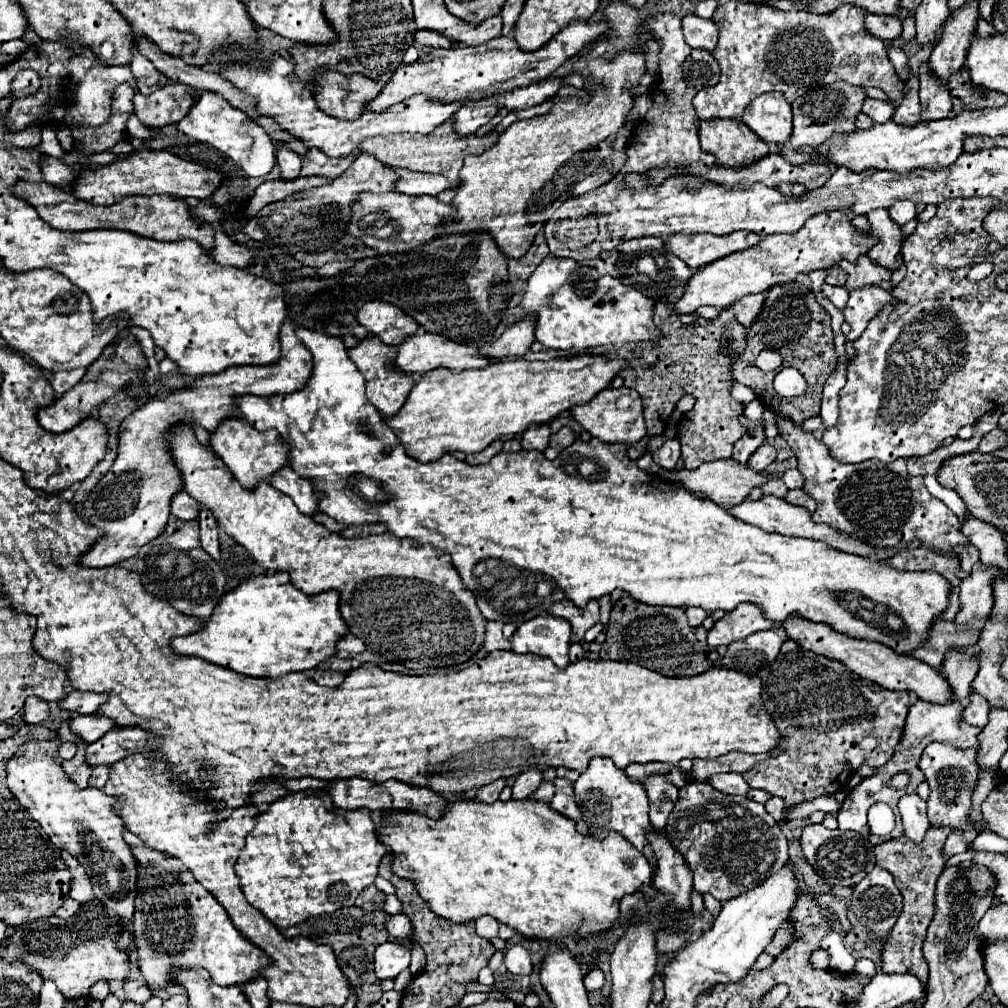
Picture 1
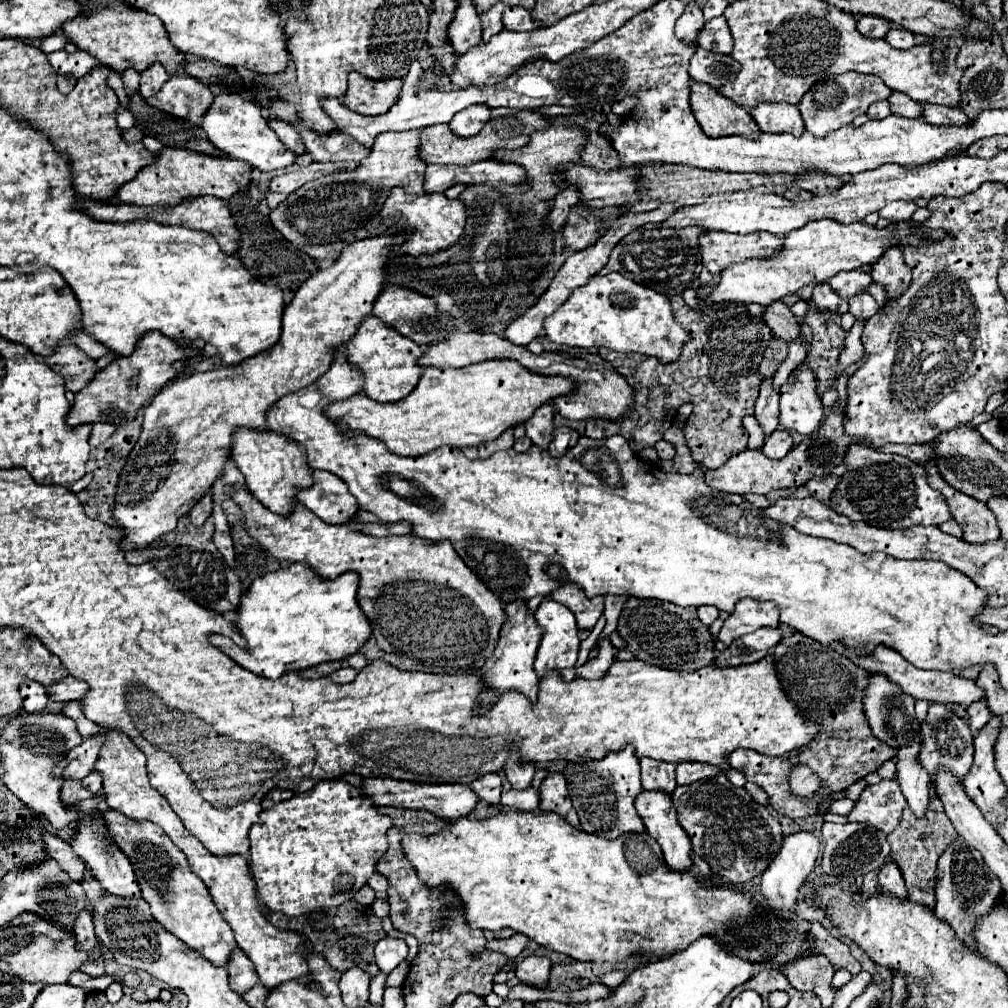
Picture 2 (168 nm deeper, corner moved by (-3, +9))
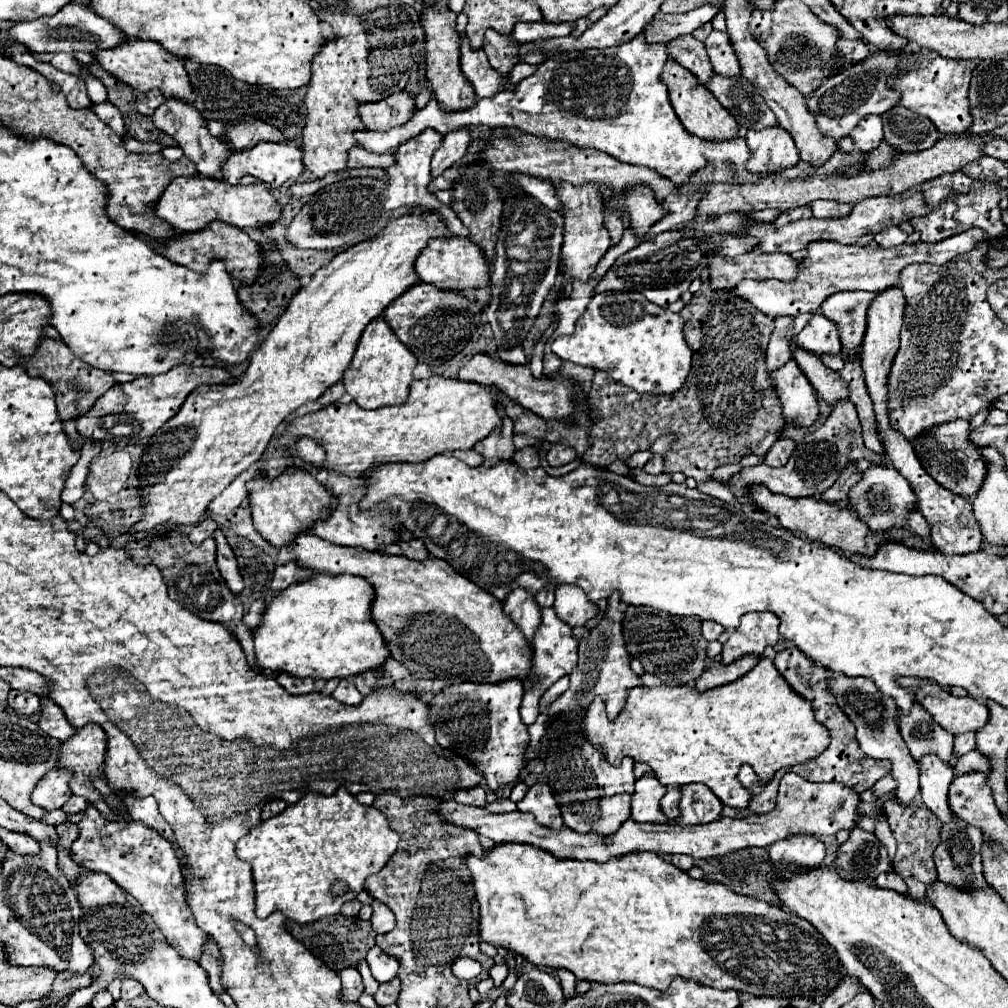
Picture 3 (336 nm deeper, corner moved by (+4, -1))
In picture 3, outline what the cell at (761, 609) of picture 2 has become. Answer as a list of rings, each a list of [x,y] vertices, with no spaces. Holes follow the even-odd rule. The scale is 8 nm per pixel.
[[[746,613],[740,625],[730,633],[722,647],[722,661],[732,663],[742,655],[762,655],[768,645],[776,645],[780,639],[778,617],[772,613]]]

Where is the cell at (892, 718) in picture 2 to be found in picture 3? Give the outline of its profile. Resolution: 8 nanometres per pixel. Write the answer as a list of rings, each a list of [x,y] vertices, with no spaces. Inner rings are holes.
[[[834,673],[828,681],[832,685],[832,691],[836,693],[838,705],[844,709],[844,713],[850,717],[850,721],[856,725],[856,739],[860,743],[860,749],[868,755],[868,757],[878,757],[878,759],[888,759],[892,763],[892,777],[896,779],[898,787],[896,787],[896,797],[900,803],[908,805],[914,801],[914,797],[920,793],[918,787],[918,777],[920,777],[920,769],[918,763],[912,761],[912,755],[900,735],[900,727],[898,727],[898,705],[892,697],[880,693],[880,689],[876,687],[876,683],[872,679],[864,679],[864,677],[848,677],[848,675],[840,675]]]

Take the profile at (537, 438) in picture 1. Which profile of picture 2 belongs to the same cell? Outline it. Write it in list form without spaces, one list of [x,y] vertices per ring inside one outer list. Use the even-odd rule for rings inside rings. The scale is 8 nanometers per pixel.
[[[541,405],[531,419],[525,421],[525,429],[527,429],[527,437],[537,445],[537,447],[543,447],[547,449],[551,439],[553,439],[553,431],[555,431],[555,425],[553,425],[553,407],[551,405]]]

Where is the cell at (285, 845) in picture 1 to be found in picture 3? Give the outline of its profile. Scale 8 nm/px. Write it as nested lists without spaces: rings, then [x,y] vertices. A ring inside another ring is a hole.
[[[338,789],[332,795],[304,795],[296,805],[288,805],[282,813],[252,827],[246,837],[236,843],[236,855],[252,865],[256,885],[256,915],[268,917],[272,911],[282,911],[286,919],[296,923],[312,923],[322,917],[340,913],[342,905],[356,899],[364,889],[364,879],[378,873],[396,851],[400,837],[388,829],[384,813],[376,807],[360,805],[348,791]]]

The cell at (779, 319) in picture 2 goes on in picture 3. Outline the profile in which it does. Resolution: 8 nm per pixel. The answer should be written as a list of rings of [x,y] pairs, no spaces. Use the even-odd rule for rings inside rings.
[[[792,343],[792,359],[798,363],[798,367],[802,369],[802,373],[808,377],[808,381],[812,383],[812,387],[816,389],[816,393],[830,405],[834,405],[836,401],[848,397],[848,389],[846,389],[846,381],[840,379],[840,375],[832,369],[828,369],[820,357],[812,351],[804,351],[800,349],[796,343]]]

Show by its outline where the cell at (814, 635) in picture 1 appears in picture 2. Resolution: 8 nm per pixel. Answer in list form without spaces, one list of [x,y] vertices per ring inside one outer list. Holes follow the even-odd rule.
[[[843,647],[843,655],[851,657],[859,667],[863,667],[865,671],[869,673],[883,673],[887,675],[893,683],[897,683],[903,693],[915,697],[915,699],[925,699],[929,703],[943,703],[943,705],[963,705],[963,707],[969,707],[971,703],[979,701],[979,699],[985,699],[985,691],[981,687],[975,685],[975,681],[971,679],[963,679],[959,675],[953,675],[953,673],[945,673],[945,671],[925,671],[925,669],[915,669],[909,661],[905,661],[897,651],[889,649],[889,647],[877,647],[871,655],[865,655],[865,657],[859,657],[855,655],[855,651],[851,649],[845,649]]]

